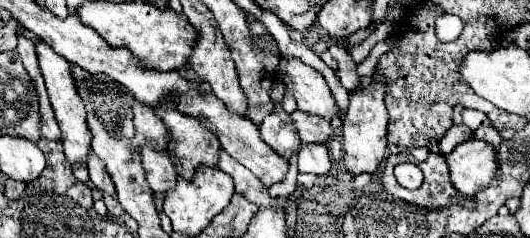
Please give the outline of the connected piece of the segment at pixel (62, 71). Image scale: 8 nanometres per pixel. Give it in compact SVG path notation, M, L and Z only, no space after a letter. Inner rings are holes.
M36 42L36 56L38 56L38 64L40 64L40 70L42 70L42 76L44 76L44 82L46 82L50 104L54 108L58 126L62 130L64 154L66 154L68 162L86 162L86 156L88 156L88 150L90 150L90 132L88 132L88 124L86 124L84 104L82 104L82 98L78 96L70 64L64 62L64 58L60 58L44 42Z

